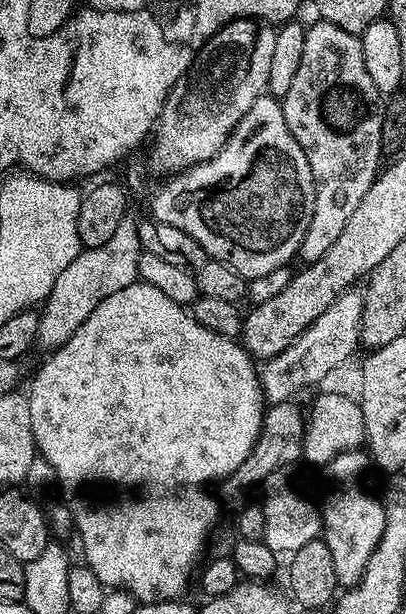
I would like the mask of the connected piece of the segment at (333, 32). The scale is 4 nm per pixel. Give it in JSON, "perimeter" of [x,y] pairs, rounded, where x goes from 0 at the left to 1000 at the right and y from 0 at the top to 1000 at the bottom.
{"perimeter":[[[783,29],[776,34],[773,41],[766,37],[756,44],[749,90],[729,114],[719,142],[704,156],[692,158],[700,199],[709,199],[719,225],[739,231],[739,244],[749,244],[749,257],[759,257],[759,270],[773,292],[768,362],[759,362],[759,375],[732,415],[746,432],[788,427],[788,420],[798,420],[798,414],[808,414],[808,407],[828,401],[828,388],[837,388],[847,368],[857,368],[857,355],[867,355],[877,336],[887,336],[897,316],[906,316],[946,261],[936,225],[946,158],[936,147],[926,147],[897,107],[889,64],[869,52],[837,49],[837,42],[818,42],[818,36],[805,33]]]}

